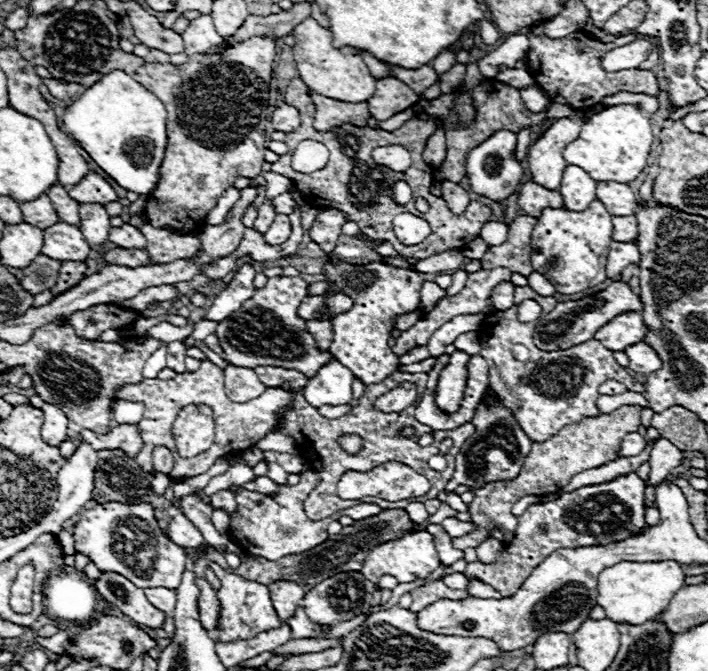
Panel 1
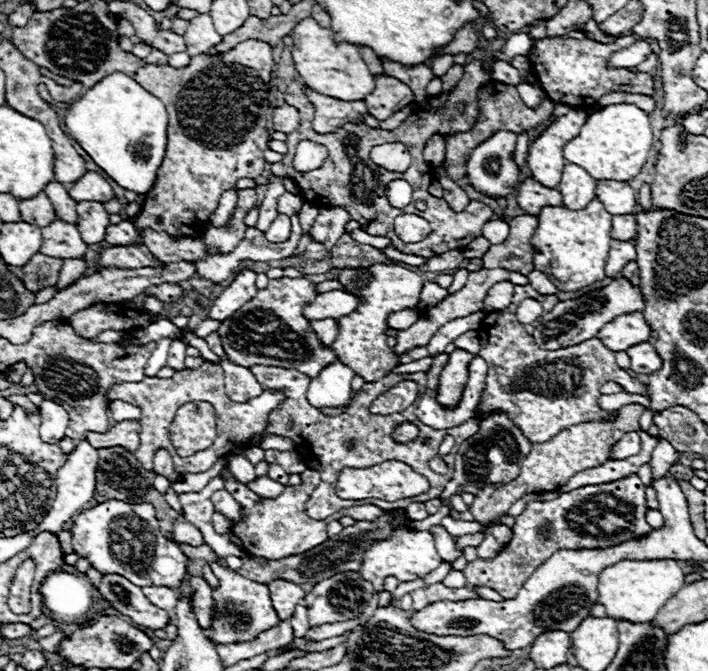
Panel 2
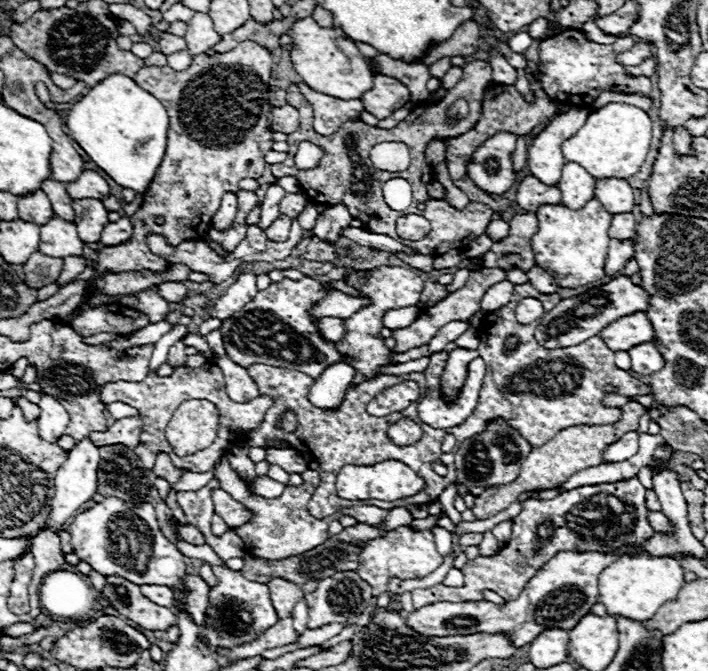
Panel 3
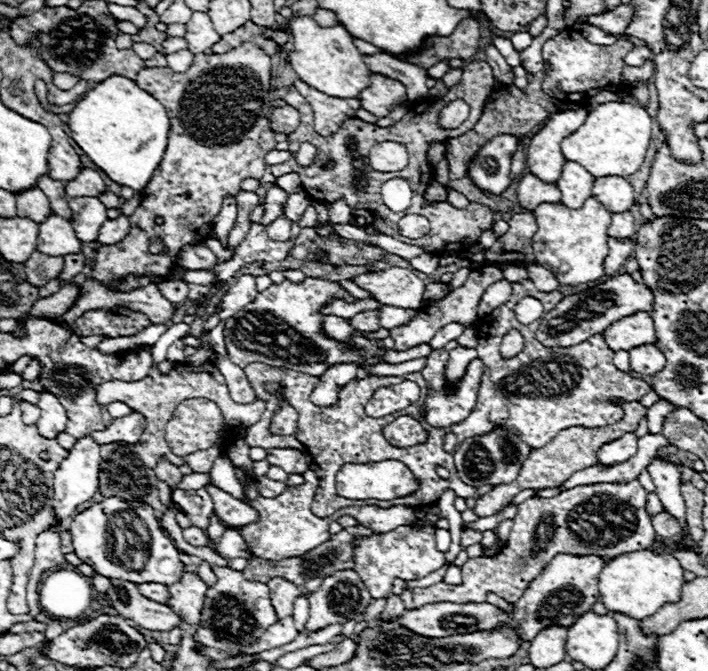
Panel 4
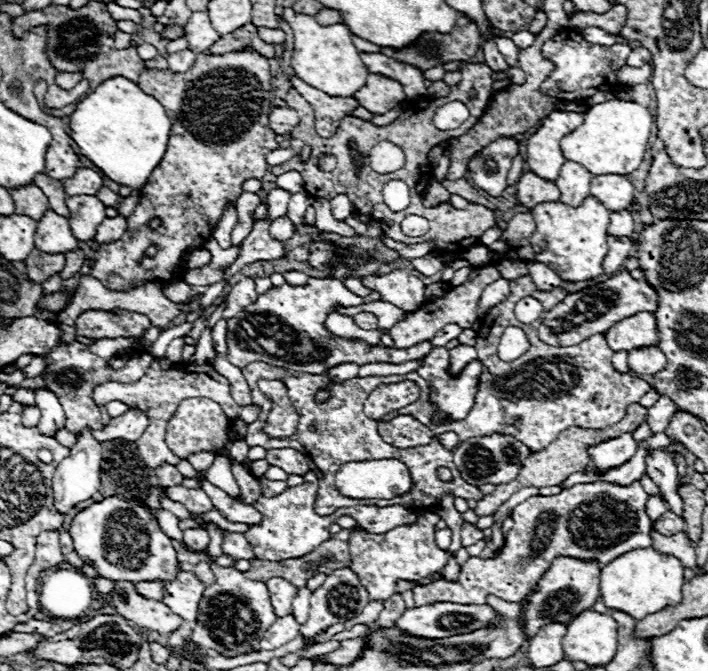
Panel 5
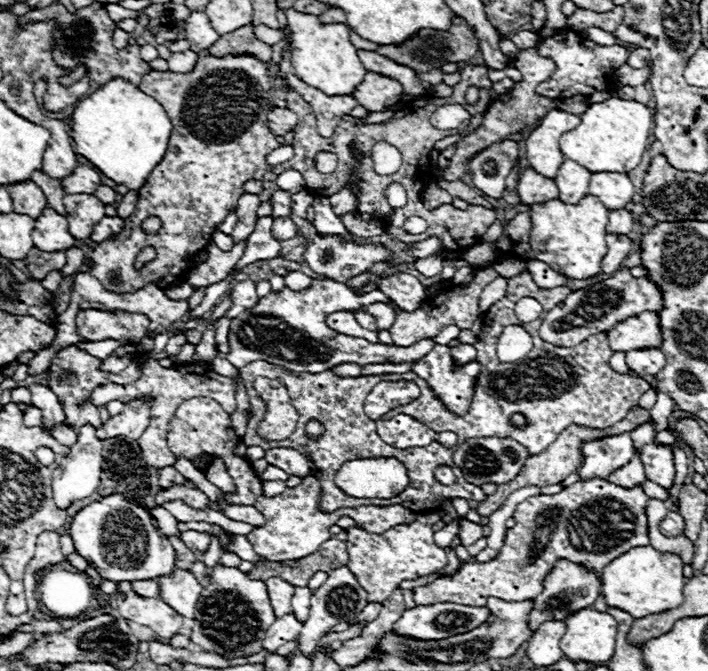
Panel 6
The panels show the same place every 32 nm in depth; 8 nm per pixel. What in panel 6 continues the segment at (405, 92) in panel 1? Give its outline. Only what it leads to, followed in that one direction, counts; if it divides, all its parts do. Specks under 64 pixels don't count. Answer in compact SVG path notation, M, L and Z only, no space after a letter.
M366 72L364 80L356 86L352 96L362 104L366 110L382 112L384 106L396 104L402 96L402 84L394 78L376 74L376 72Z

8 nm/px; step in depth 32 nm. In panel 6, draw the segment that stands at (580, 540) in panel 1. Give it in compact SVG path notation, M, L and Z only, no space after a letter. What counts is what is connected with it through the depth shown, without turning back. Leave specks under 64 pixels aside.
M590 480L588 492L584 492L584 506L580 506L580 486L582 482L576 482L558 494L538 494L520 502L514 512L516 526L506 530L504 546L496 558L486 564L468 560L458 574L442 576L428 586L414 588L414 602L420 606L438 602L486 606L490 596L506 602L526 600L544 590L544 578L558 560L580 564L594 570L600 578L602 568L610 560L628 552L628 548L650 544L646 518L648 496L640 488L626 490L606 480Z

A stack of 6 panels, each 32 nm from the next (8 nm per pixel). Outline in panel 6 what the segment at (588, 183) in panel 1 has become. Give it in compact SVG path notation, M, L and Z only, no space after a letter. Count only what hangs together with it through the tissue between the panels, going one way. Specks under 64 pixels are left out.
M564 160L560 164L560 170L554 178L560 200L566 204L578 204L584 194L588 194L588 182L590 182L590 170L576 164L574 160Z

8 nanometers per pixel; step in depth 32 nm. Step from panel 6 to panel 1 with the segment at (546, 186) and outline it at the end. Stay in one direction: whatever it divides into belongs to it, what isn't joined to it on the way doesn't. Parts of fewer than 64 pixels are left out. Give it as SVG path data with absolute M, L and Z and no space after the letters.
M528 180L518 190L518 204L528 216L540 216L544 208L562 208L562 196L558 190L542 188L540 184Z

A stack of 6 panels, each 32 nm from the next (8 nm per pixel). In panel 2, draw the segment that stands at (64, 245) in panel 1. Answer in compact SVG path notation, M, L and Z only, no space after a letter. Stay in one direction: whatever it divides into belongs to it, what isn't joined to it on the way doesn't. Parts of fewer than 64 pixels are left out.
M56 218L52 224L42 228L42 246L40 252L46 256L56 256L60 260L64 258L84 258L86 242L80 238L80 232L76 224L68 224L60 218Z

